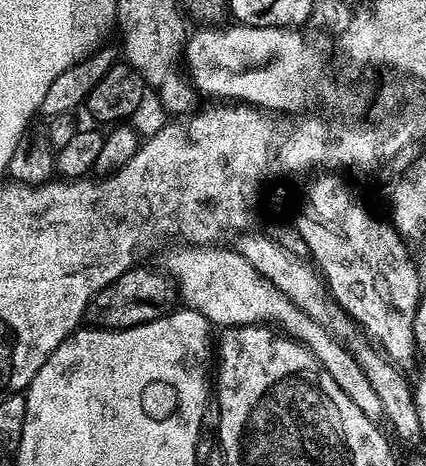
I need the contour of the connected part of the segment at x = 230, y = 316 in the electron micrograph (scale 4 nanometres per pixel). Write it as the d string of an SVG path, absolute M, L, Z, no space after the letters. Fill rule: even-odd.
M184 248L180 254L180 280L178 279L179 297L185 298L187 305L191 309L196 310L202 316L206 316L209 323L220 325L220 328L230 326L254 326L257 324L277 324L278 322L283 331L287 335L304 343L308 351L318 359L319 362L330 372L334 384L338 384L338 388L342 388L342 392L346 392L346 396L350 396L350 401L359 408L362 416L366 416L371 422L380 424L384 422L384 412L382 410L382 400L378 400L378 395L374 393L374 387L370 385L370 380L366 380L366 372L362 372L360 361L355 353L351 354L348 348L337 341L336 338L330 336L330 332L326 332L326 328L322 328L322 324L318 324L315 320L310 320L310 316L306 316L304 310L290 301L274 286L274 284L264 279L258 271L251 266L250 262L240 255L236 248L230 250L216 250L220 248Z

